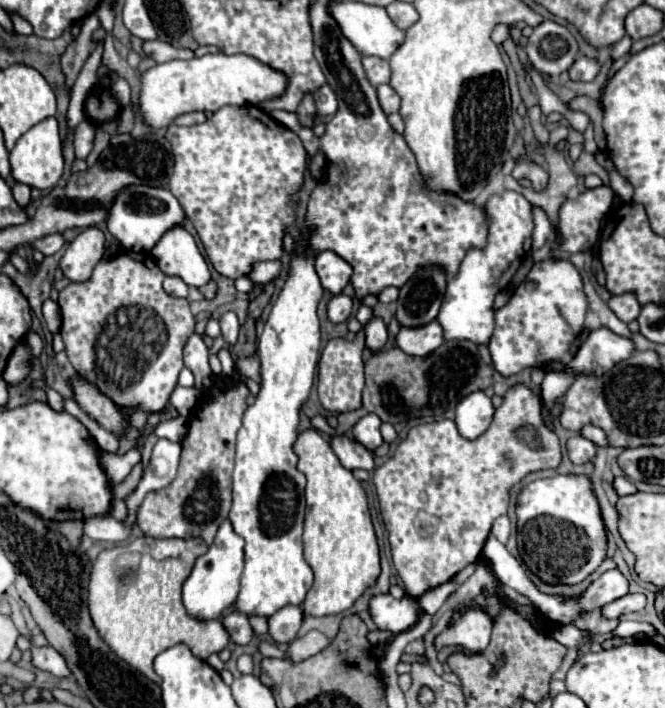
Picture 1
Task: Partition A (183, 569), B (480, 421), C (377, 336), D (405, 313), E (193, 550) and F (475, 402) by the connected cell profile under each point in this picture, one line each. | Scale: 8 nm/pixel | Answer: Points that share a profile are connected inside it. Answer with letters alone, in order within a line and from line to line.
A E
B F
C
D

